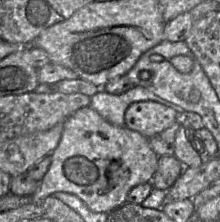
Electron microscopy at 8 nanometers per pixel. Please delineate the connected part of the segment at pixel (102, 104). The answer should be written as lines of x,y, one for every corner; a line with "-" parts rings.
133,86
123,94
110,94
103,89
90,97
90,106
105,120
119,127
125,127
125,112
130,104
139,101
154,101
176,113
185,112
183,108
168,102
142,86

